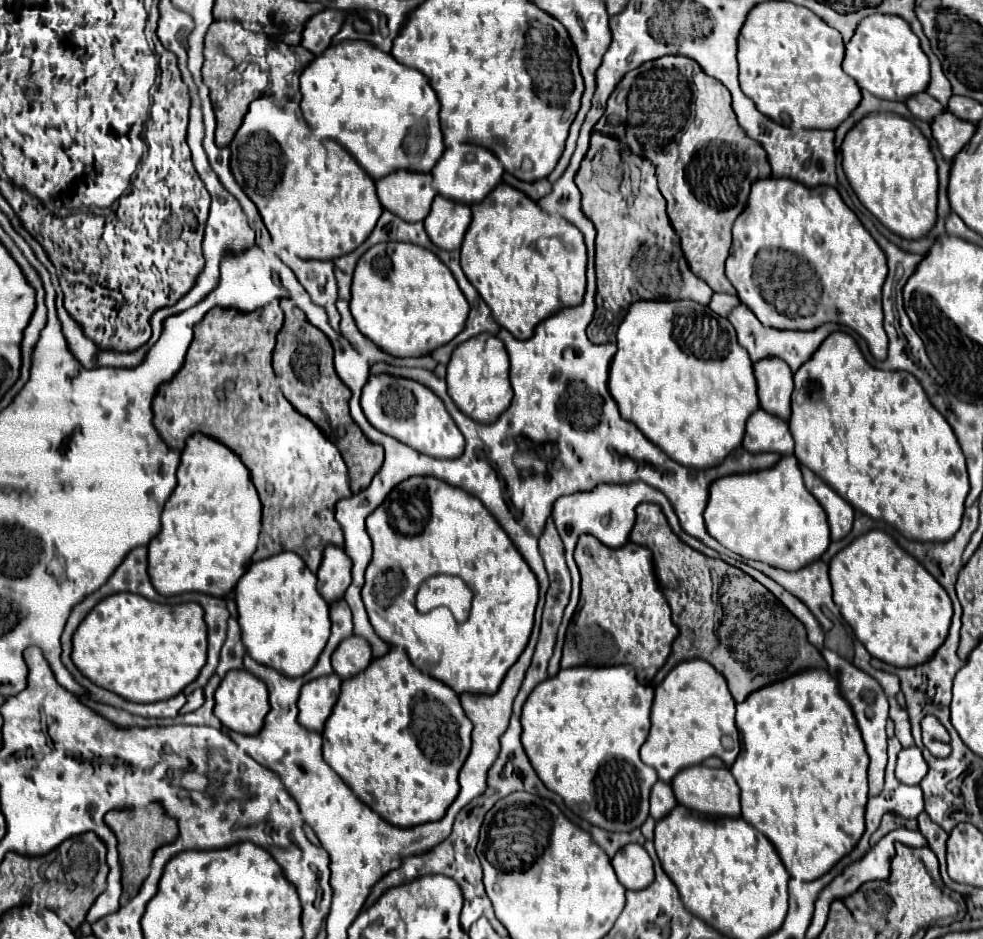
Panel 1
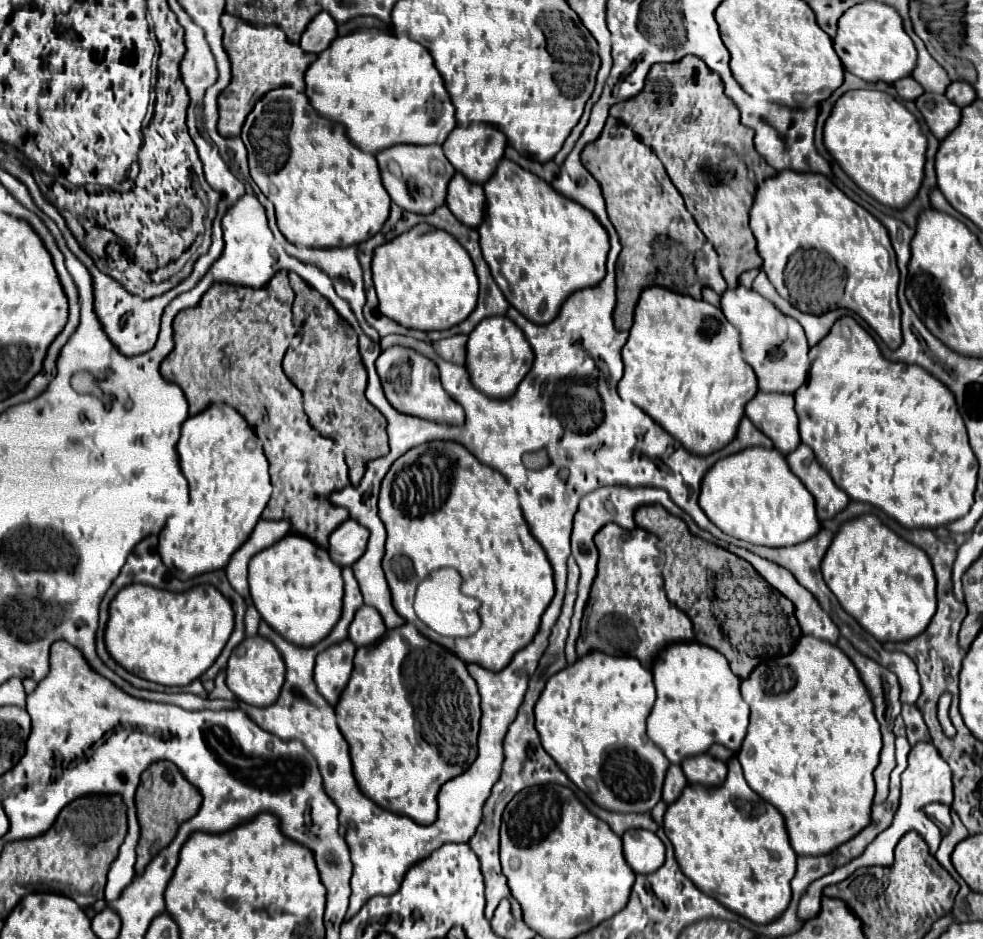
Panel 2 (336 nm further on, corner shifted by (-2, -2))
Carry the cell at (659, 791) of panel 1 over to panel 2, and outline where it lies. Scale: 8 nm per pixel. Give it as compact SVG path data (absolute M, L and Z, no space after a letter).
M671 765L671 767L667 769L667 775L665 775L663 801L665 801L667 805L675 803L675 801L679 799L681 791L683 791L685 787L687 787L687 779L685 779L685 775L683 775L681 767L679 767L679 765Z

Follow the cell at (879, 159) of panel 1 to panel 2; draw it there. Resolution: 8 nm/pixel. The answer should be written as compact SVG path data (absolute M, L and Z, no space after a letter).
M861 89L839 97L825 123L825 147L855 185L891 209L905 209L925 179L927 139L917 119L881 91Z

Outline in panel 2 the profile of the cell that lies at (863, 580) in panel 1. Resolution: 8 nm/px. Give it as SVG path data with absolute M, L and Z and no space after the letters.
M875 515L841 525L825 553L821 571L841 607L881 643L901 643L921 635L935 615L935 573L929 557L895 535Z

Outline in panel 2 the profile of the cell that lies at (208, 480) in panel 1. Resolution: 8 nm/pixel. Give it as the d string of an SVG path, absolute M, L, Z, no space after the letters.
M209 407L201 415L189 417L181 427L181 439L177 443L179 465L187 479L187 491L191 501L181 505L181 501L167 501L167 521L163 531L159 533L159 555L169 569L169 573L187 581L201 573L217 571L227 567L231 555L249 539L253 527L257 525L269 497L271 497L271 481L269 481L269 463L263 455L261 441L253 433L253 429L233 411L233 407Z

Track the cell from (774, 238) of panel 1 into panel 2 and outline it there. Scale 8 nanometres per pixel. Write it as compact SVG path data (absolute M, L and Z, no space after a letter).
M781 171L775 177L765 179L757 187L755 203L751 207L751 231L757 239L757 253L763 259L763 271L785 301L811 315L827 313L837 307L839 301L839 307L857 313L889 349L901 345L901 309L897 303L899 269L887 229L869 211L835 187L831 179L819 173L793 171Z

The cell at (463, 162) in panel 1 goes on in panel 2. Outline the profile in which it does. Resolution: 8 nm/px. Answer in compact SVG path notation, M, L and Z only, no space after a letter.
M483 123L471 125L471 127L455 127L455 131L443 143L443 151L445 151L445 157L449 159L449 163L455 167L455 171L459 171L471 183L485 185L493 177L499 161L503 159L505 135L501 135L501 131L497 131L497 127L483 125Z

